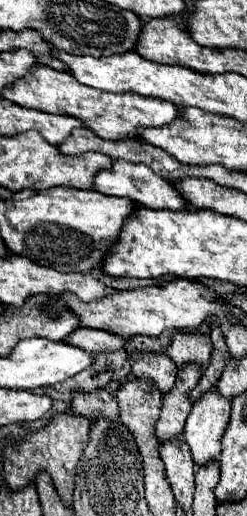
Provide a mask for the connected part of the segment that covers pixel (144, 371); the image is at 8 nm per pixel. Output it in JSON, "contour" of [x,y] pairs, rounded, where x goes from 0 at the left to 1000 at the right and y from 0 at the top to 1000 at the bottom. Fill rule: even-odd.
{"contour":[[[526,684],[534,700],[534,723],[551,731],[591,731],[615,734],[656,762],[680,762],[680,754],[704,750],[721,707],[688,700],[672,684]]]}

